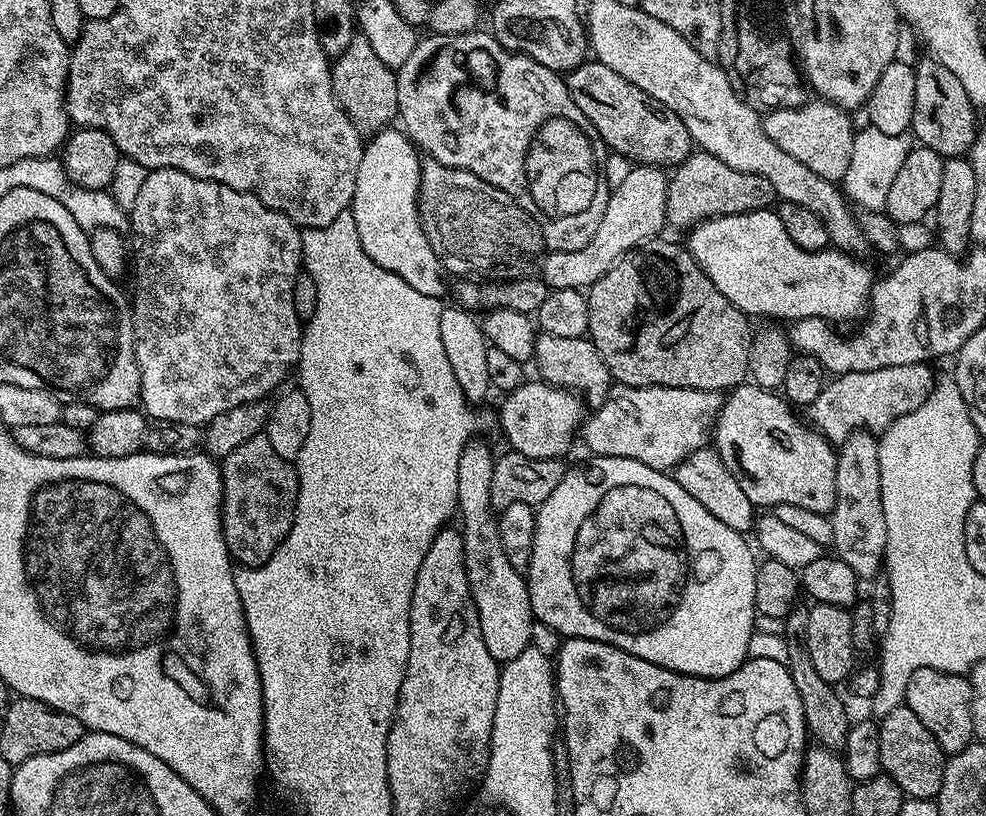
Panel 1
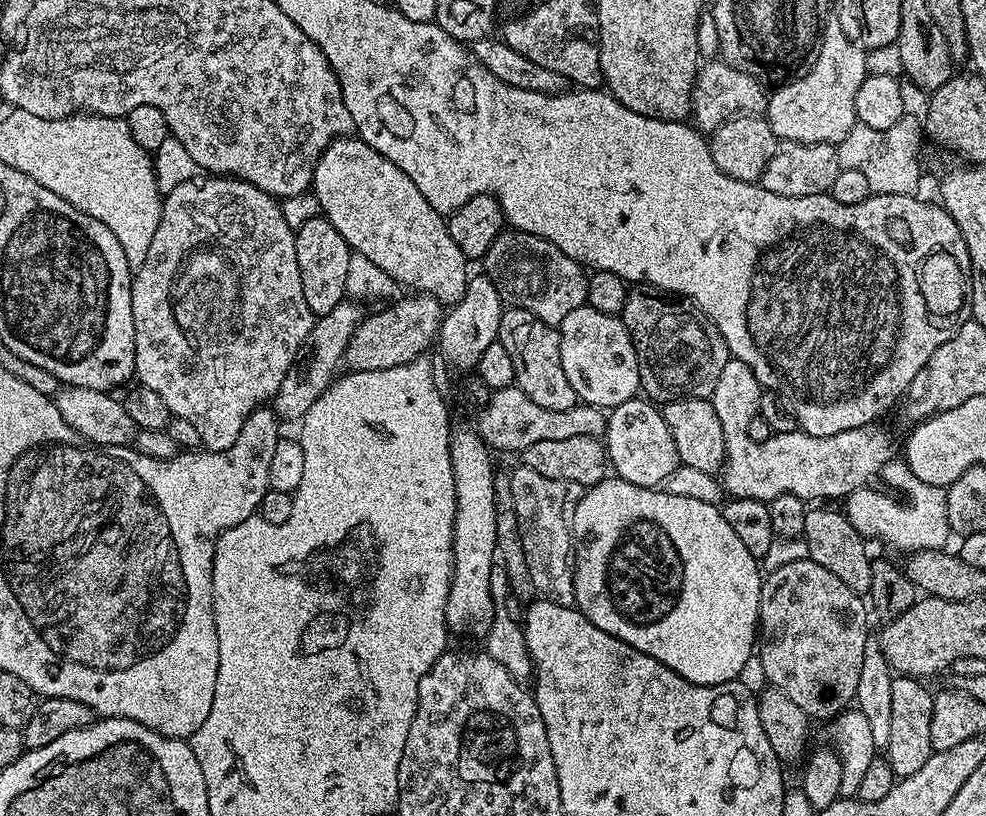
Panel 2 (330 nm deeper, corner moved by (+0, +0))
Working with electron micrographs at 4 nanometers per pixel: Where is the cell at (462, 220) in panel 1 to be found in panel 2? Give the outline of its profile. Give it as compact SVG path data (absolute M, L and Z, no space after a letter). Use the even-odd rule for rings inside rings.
M515 230L501 231L482 258L483 275L498 290L501 301L509 308L530 310L542 322L559 326L570 310L578 310L588 303L588 277L583 264L562 254L546 238Z

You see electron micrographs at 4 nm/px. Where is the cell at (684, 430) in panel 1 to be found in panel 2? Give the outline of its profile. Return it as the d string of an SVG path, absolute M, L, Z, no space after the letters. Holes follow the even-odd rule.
M498 388L479 409L474 423L475 432L489 449L523 454L534 442L555 442L561 438L603 437L606 416L592 404L578 402L570 410L545 410L538 402L530 402L521 388Z

